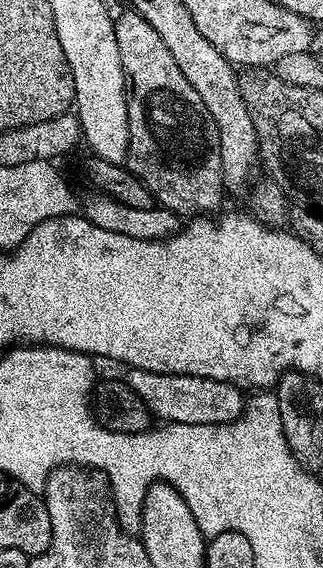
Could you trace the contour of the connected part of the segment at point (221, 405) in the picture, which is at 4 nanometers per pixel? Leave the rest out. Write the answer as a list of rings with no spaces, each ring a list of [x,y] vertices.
[[[128,368],[126,382],[157,421],[170,424],[229,424],[244,411],[246,396],[235,384],[205,376],[191,376],[177,372],[151,372]]]

